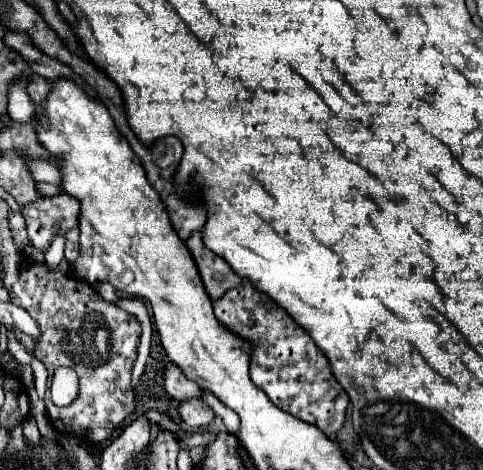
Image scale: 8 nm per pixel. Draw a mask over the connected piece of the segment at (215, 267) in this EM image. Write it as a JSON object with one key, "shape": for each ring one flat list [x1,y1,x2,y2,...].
{"shape":[[194,232,186,240,186,246,192,252,192,258,196,260,196,266,202,276,202,284,210,294,210,298,220,298,226,290,238,286,242,278,228,266,224,258,220,258,218,254,214,254,204,246,202,232]]}

